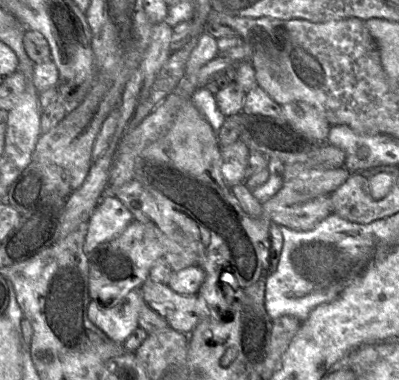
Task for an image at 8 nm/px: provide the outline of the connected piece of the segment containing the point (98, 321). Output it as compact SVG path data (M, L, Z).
M138 290L130 291L112 307L91 300L88 307L90 321L111 340L123 344L139 327L138 316L145 301Z

